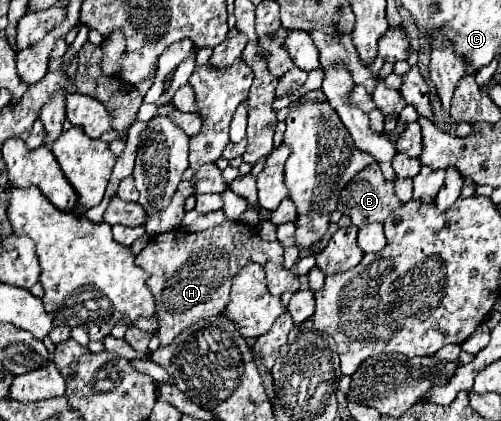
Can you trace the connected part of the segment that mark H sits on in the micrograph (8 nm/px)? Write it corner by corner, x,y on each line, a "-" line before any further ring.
224,221
218,227
200,233
168,231
152,237
146,249
136,255
136,265
150,273
146,285
156,299
158,321
156,337
160,345
170,345
184,329
198,323
198,319
208,319
226,307
226,295
230,291
232,275
246,263
260,263
266,271
268,291
272,295
282,295
284,291
298,291
300,281
294,271
282,267
282,245
280,241
262,241
254,225
242,225
236,221

